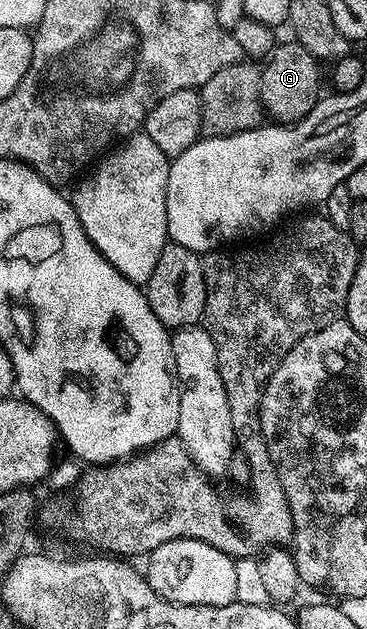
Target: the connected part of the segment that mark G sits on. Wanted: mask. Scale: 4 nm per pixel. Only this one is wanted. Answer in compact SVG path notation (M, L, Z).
M296 40L278 41L269 57L264 59L261 71L261 99L265 105L266 115L281 124L300 122L315 108L322 97L321 67L318 58Z

